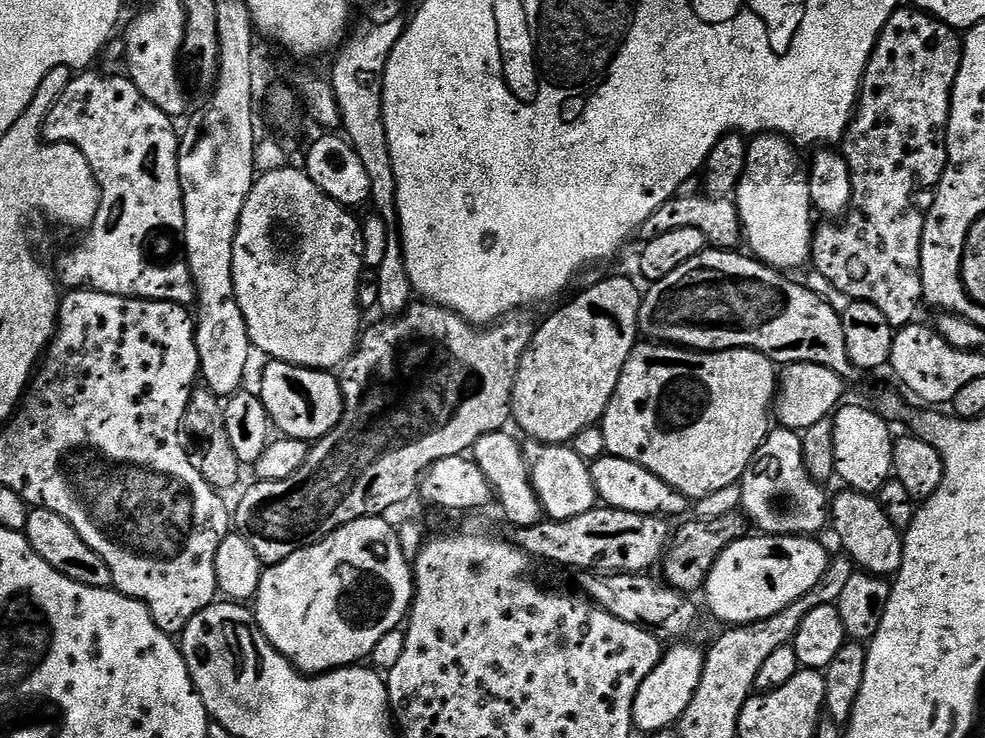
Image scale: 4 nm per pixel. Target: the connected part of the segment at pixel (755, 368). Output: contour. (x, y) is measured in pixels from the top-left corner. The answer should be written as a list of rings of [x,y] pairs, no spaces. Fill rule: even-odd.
[[[640,342],[636,347],[632,349],[630,358],[626,362],[626,366],[622,370],[622,374],[618,378],[618,386],[614,390],[614,394],[610,398],[610,406],[606,406],[606,414],[602,421],[602,427],[606,434],[606,453],[609,456],[617,456],[618,458],[626,458],[626,462],[638,462],[638,466],[642,466],[646,470],[650,470],[650,474],[658,474],[658,478],[662,478],[662,482],[666,482],[674,490],[678,490],[683,496],[688,497],[689,501],[695,502],[706,498],[706,494],[714,494],[718,490],[722,490],[725,486],[731,484],[739,484],[744,479],[744,471],[750,466],[750,462],[754,458],[754,454],[764,444],[764,440],[769,434],[770,423],[768,424],[768,416],[770,420],[770,413],[774,408],[774,401],[776,399],[776,386],[778,383],[778,368],[773,361],[769,360],[767,356],[762,355],[760,352],[756,352],[753,348],[732,348],[729,352],[697,352],[695,350],[689,350],[679,346],[665,346],[657,344],[655,342]]]

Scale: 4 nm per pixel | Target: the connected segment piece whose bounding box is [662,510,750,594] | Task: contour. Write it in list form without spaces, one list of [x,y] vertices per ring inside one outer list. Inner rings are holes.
[[[737,510],[730,514],[722,514],[722,518],[713,520],[689,519],[689,524],[684,524],[680,529],[675,529],[674,539],[670,544],[670,551],[662,561],[664,568],[663,583],[670,588],[677,588],[685,594],[696,594],[703,589],[704,583],[708,581],[710,570],[716,559],[736,540],[749,535],[750,521],[743,511]]]

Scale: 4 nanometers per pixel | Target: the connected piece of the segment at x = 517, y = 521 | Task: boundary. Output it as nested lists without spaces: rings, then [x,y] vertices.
[[[508,430],[482,434],[470,449],[470,459],[486,474],[486,482],[490,482],[495,503],[500,503],[505,518],[516,528],[534,526],[542,520],[540,499],[532,489],[532,474],[524,450],[525,445],[519,444]]]

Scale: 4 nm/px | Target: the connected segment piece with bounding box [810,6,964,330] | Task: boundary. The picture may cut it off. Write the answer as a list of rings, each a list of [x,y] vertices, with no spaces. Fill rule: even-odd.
[[[915,6],[897,8],[895,14],[886,22],[886,26],[874,46],[872,56],[868,60],[868,65],[864,71],[864,80],[860,84],[860,95],[856,101],[854,119],[842,141],[842,151],[844,157],[848,159],[853,182],[853,196],[847,215],[839,222],[822,223],[824,225],[821,228],[819,225],[812,234],[811,267],[816,267],[842,295],[848,296],[849,301],[865,300],[878,306],[878,310],[882,310],[882,314],[886,314],[886,318],[896,330],[907,328],[909,324],[913,323],[917,319],[916,311],[922,308],[924,287],[922,286],[920,267],[922,266],[922,230],[924,229],[925,213],[921,209],[920,212],[916,209],[915,196],[919,188],[935,189],[942,178],[944,167],[948,164],[948,119],[952,109],[954,82],[958,78],[963,53],[962,36],[957,29],[952,28],[949,24],[944,24],[938,17],[932,16],[929,12],[921,12]]]

